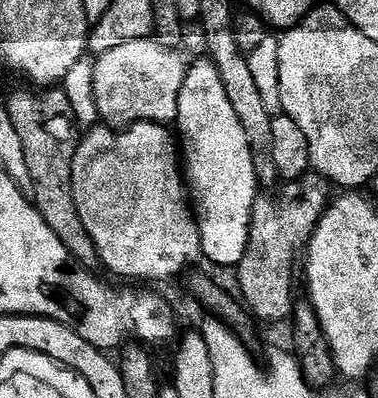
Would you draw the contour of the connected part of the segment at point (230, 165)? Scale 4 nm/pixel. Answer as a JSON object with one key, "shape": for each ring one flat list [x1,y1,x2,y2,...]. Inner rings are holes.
{"shape":[[203,58,185,70,176,106,175,126,180,127,178,143,182,148,182,174,195,207,196,223,200,226,200,250,203,258,208,258,216,267,235,269,239,267,246,253,252,206,258,194,258,180,254,169,254,157,246,141,246,129,242,129,238,113,234,113,234,105,230,105,230,97,226,97,226,88,222,85,222,77,218,77,215,63,211,58]]}

